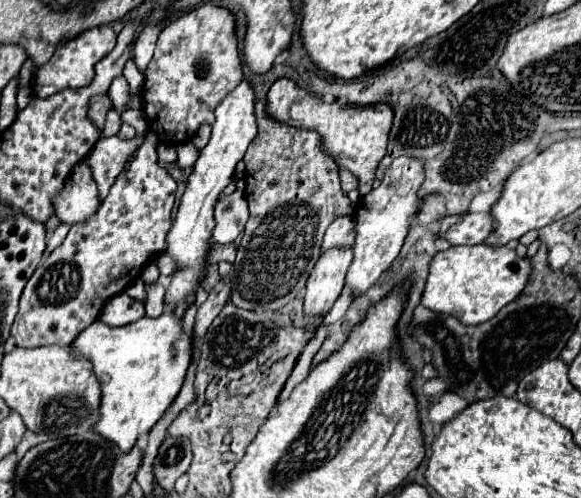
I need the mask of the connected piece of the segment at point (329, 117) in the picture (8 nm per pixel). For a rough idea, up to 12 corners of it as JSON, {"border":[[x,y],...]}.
{"border":[[277,79],[269,115],[313,129],[337,165],[373,189],[393,107],[341,107]]}

